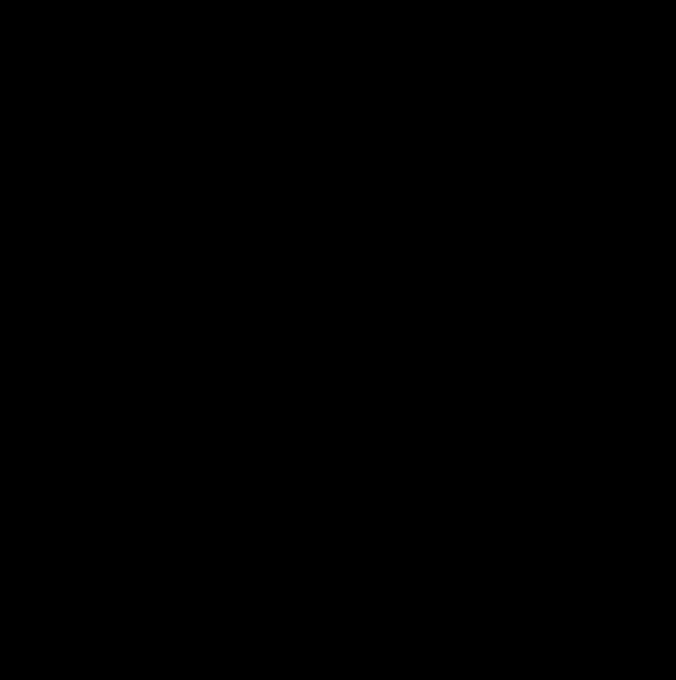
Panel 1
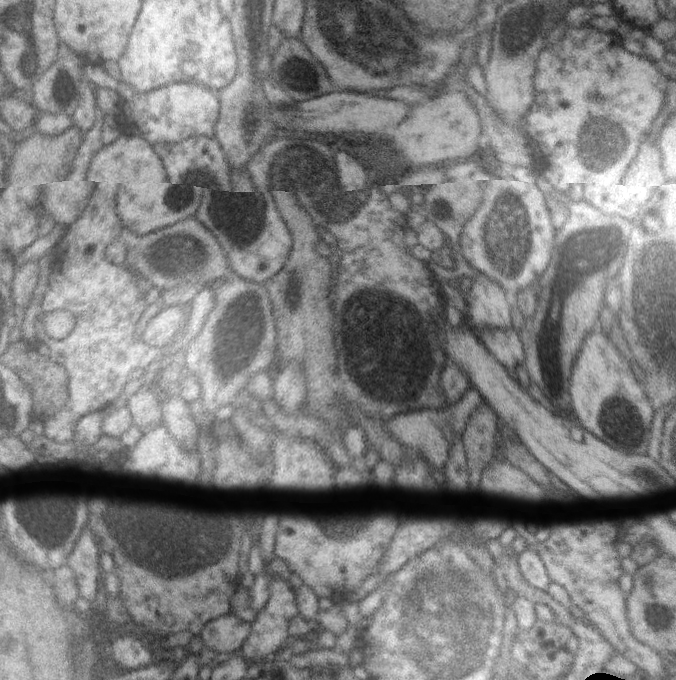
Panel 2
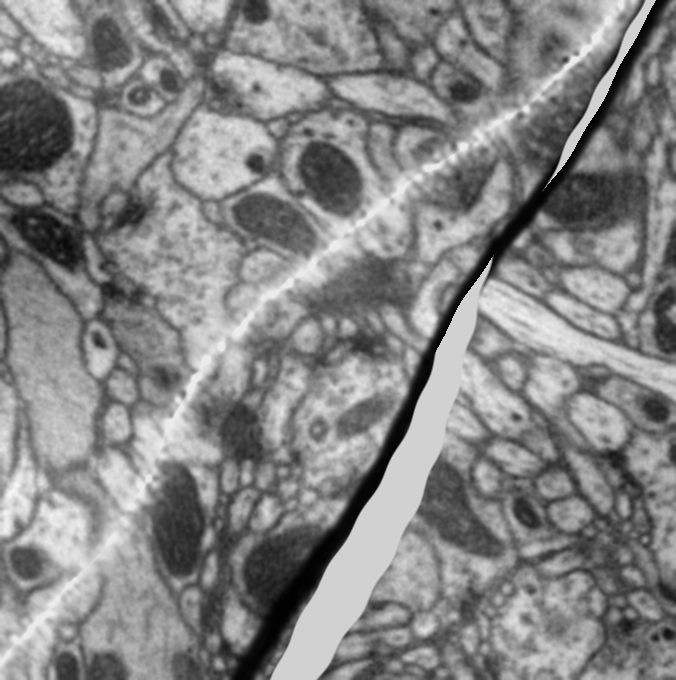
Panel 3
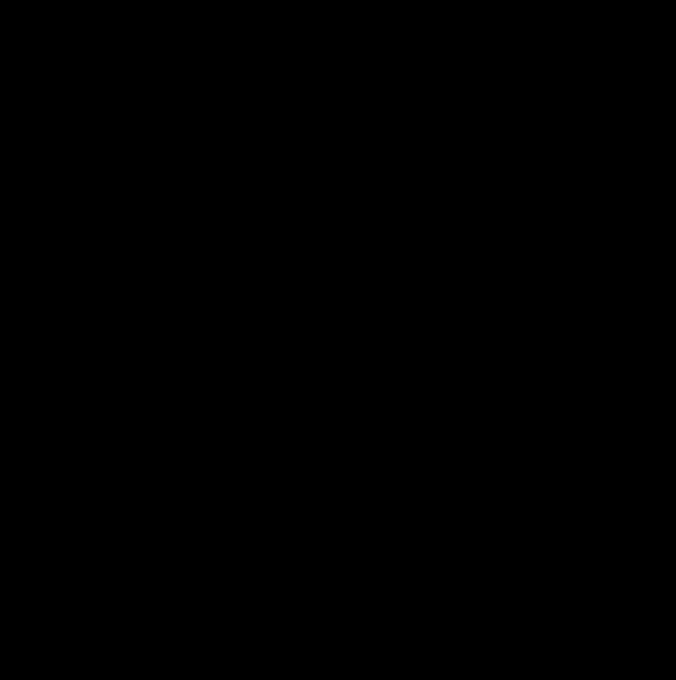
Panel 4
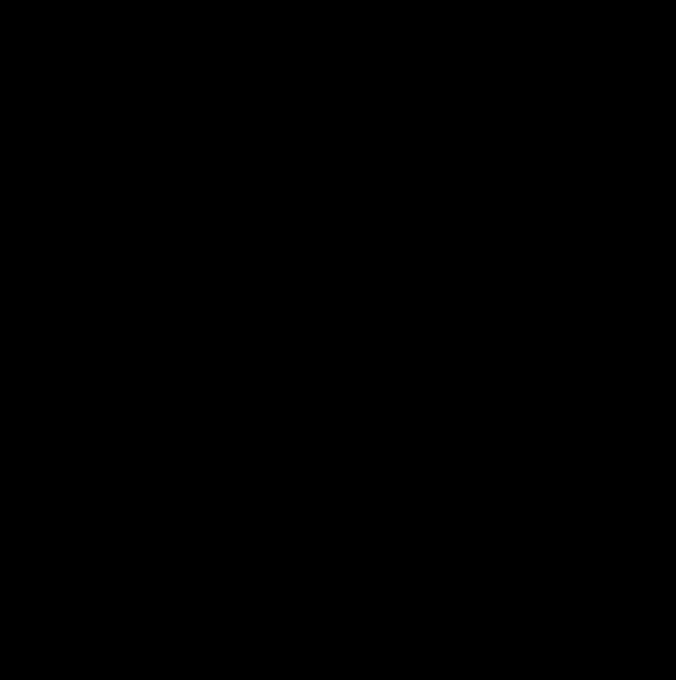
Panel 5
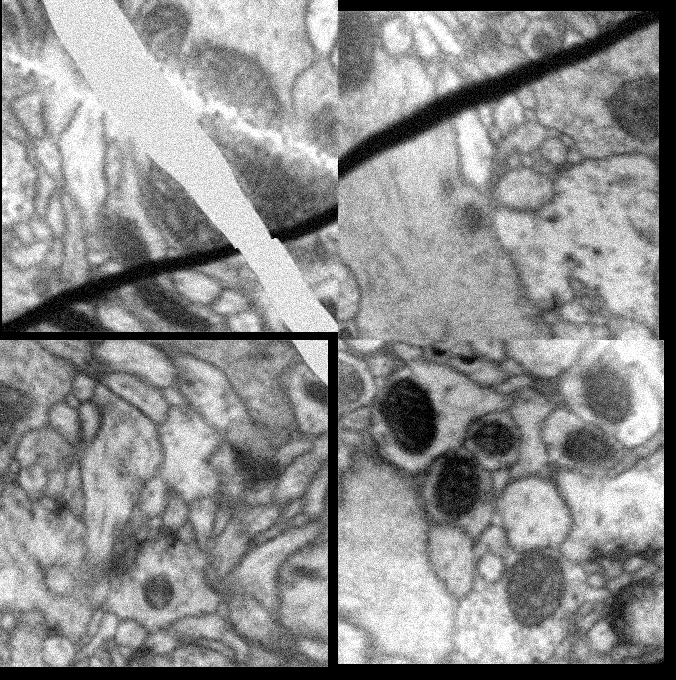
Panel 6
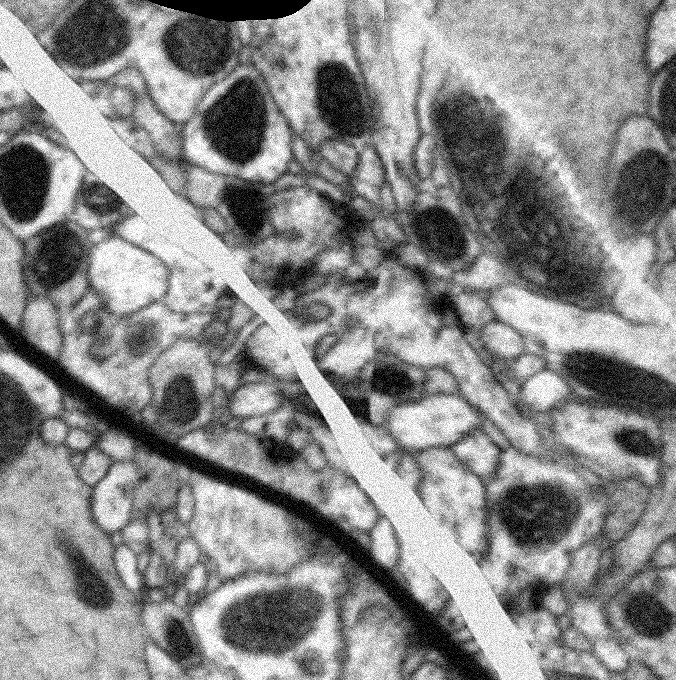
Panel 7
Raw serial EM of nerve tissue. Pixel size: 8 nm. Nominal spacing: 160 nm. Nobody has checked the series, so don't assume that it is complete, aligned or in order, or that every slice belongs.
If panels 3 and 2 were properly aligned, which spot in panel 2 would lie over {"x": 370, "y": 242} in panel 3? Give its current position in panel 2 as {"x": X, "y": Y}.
{"x": 266, "y": 269}

